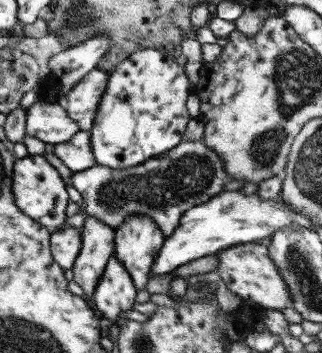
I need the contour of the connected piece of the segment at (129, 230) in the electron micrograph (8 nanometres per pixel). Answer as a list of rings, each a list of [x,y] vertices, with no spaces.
[[[127,216],[114,232],[115,256],[133,280],[136,290],[145,290],[156,254],[164,244],[157,223],[147,216]]]

